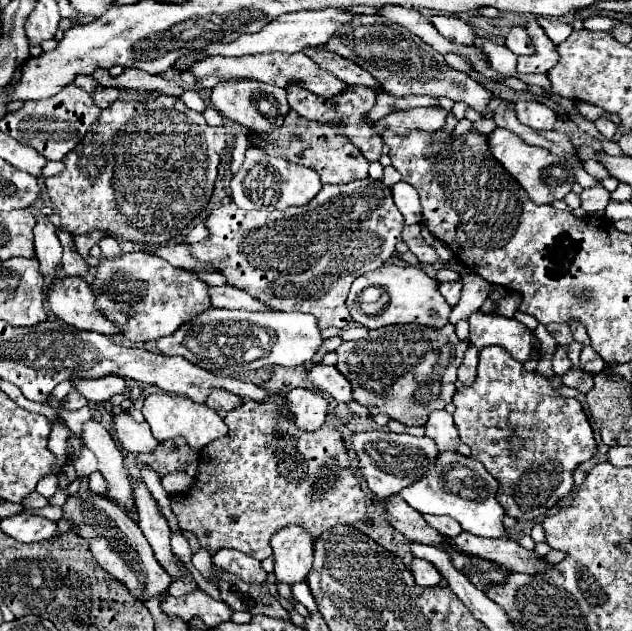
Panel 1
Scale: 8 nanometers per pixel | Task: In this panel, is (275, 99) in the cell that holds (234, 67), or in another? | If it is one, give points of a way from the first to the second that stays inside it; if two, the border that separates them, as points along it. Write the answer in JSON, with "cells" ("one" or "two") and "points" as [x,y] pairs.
{"cells":"two","points":[[212,89],[215,88],[215,86],[218,86],[221,82],[230,82],[235,80],[259,81],[273,86],[278,86],[280,89],[286,89]]}

